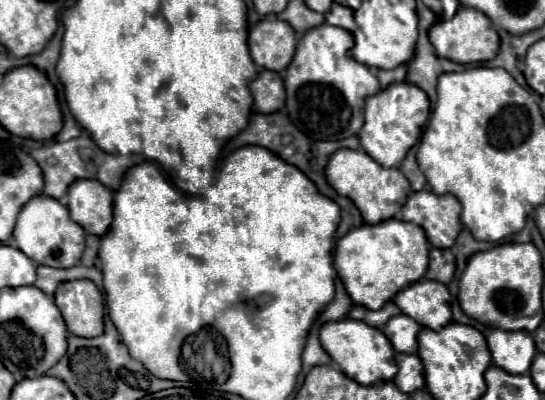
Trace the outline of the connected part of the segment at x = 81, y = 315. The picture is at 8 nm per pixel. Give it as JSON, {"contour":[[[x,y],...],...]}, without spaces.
{"contour":[[[91,280],[61,282],[55,290],[55,304],[71,334],[83,338],[103,334],[103,296]]]}

